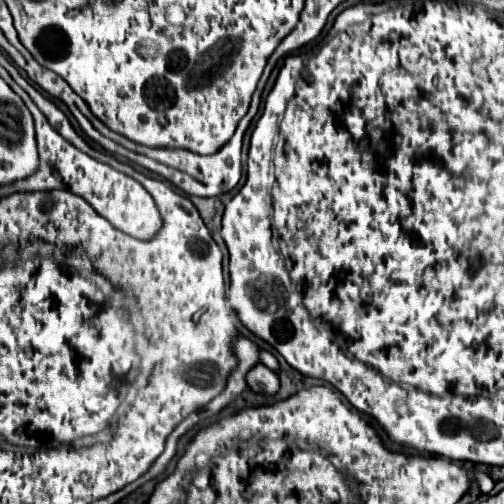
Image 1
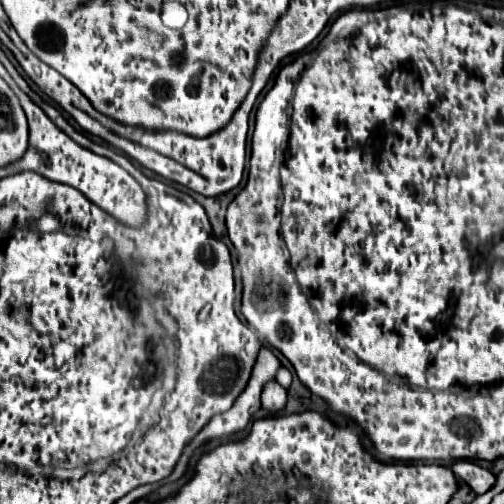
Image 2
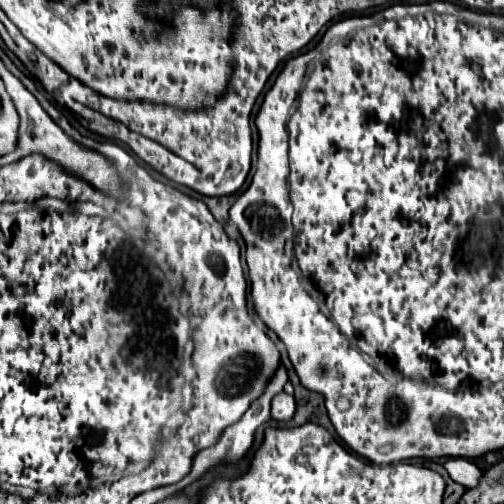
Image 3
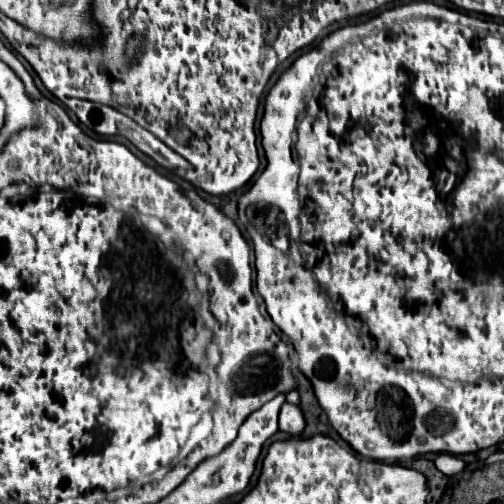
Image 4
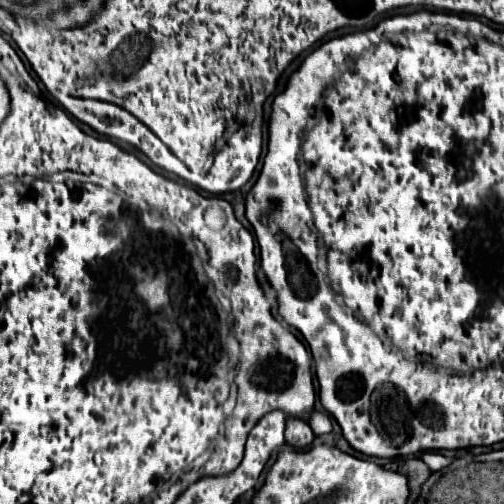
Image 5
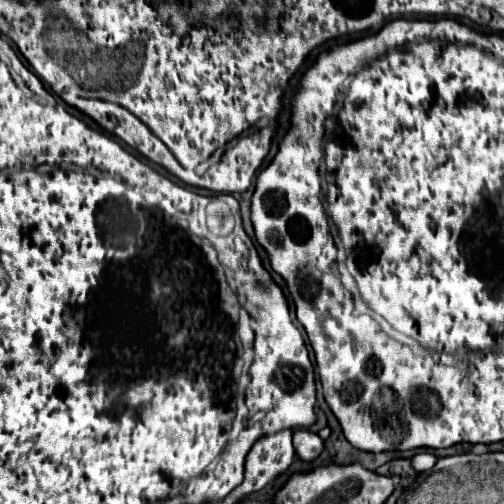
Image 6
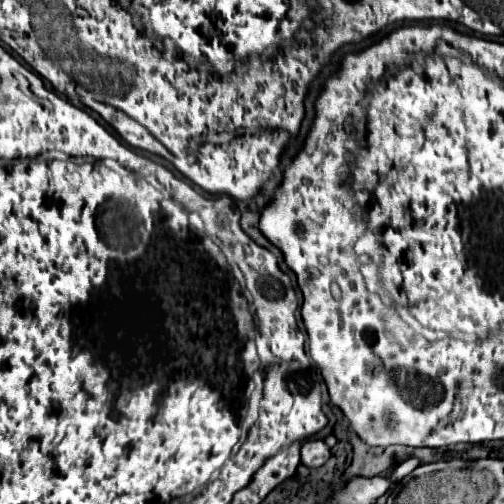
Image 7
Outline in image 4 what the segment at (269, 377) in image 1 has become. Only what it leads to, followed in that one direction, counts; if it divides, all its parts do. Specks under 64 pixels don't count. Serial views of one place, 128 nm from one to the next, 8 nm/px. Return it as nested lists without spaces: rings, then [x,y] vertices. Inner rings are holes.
[[[284,402],[280,408],[280,416],[278,416],[278,426],[282,432],[290,434],[290,436],[298,436],[304,430],[304,416],[302,410],[290,402]]]

